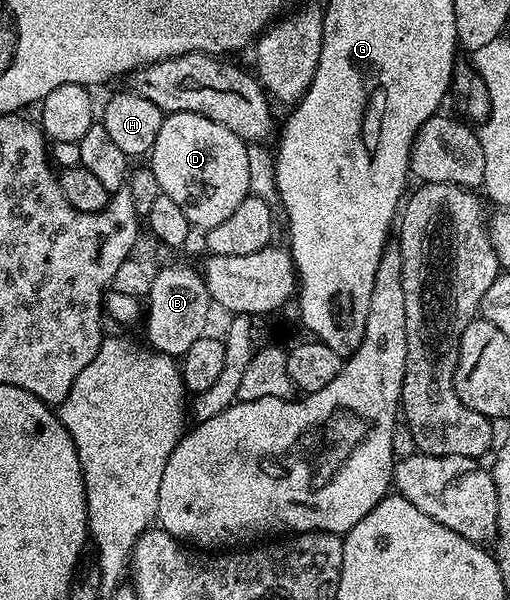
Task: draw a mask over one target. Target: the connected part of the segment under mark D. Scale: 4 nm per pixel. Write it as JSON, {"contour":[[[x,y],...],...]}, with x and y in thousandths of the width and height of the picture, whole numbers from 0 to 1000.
{"contour":[[[331,187],[318,203],[318,217],[310,217],[310,230],[302,230],[302,243],[294,255],[294,278],[302,297],[310,297],[316,322],[341,330],[341,337],[357,343],[357,357],[365,357],[369,368],[380,377],[392,377],[398,367],[425,373],[443,370],[443,363],[451,363],[451,357],[459,357],[459,350],[467,350],[471,338],[490,323],[484,247],[486,240],[471,233],[467,223],[443,217],[443,210],[427,210],[427,203],[396,190]]]}

